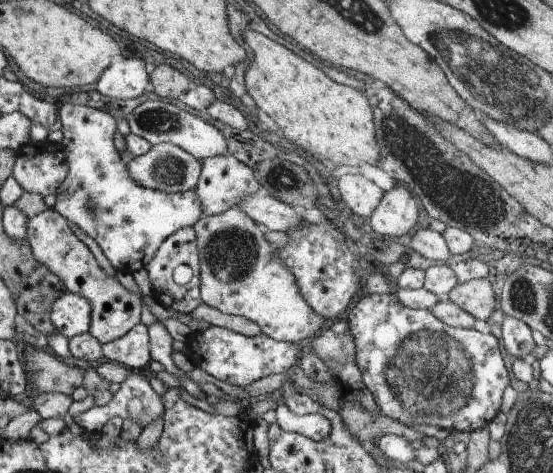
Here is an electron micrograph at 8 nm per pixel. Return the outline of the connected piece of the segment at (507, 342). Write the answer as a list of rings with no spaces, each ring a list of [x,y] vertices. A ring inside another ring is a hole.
[[[506,316],[502,325],[502,345],[512,358],[524,359],[532,365],[536,359],[532,356],[536,343],[530,327],[518,319]]]

